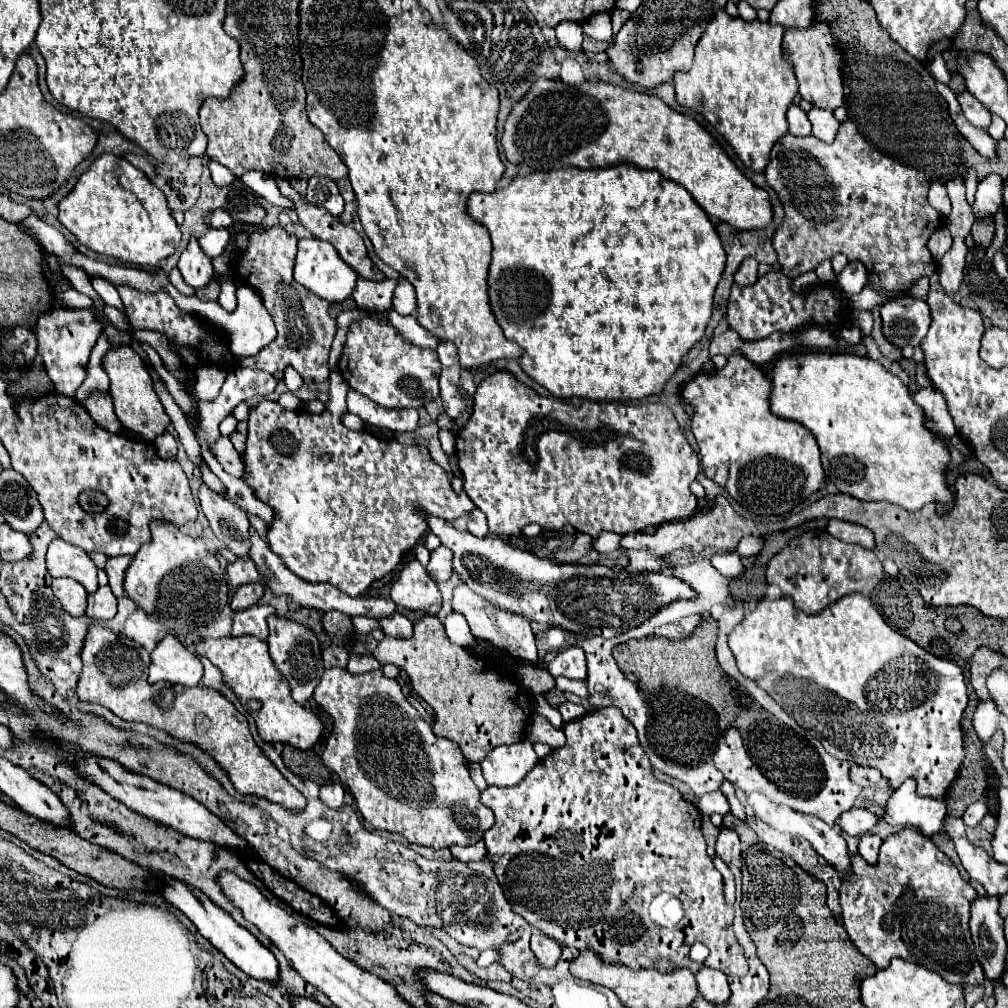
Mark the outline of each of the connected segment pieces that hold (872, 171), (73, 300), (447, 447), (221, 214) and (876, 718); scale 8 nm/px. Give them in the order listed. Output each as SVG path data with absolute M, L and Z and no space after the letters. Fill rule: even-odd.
M844 121L840 125L832 145L822 143L814 135L796 137L786 133L774 143L770 163L764 173L786 211L784 225L774 233L772 243L778 253L782 273L790 279L816 269L822 259L830 259L836 253L846 255L848 261L862 261L870 273L868 285L880 293L886 291L902 295L902 291L908 291L914 281L936 271L936 261L930 257L926 243L934 229L940 227L940 213L928 203L928 179L922 171L906 167L878 149L872 149L852 121Z
M71 287L61 292L59 297L65 308L74 309L74 307L92 307L92 299L86 295L78 293Z
M440 431L440 443L442 443L442 449L446 455L452 455L454 449L456 449L456 437L448 431Z
M216 209L210 217L206 217L206 221L214 227L214 229L220 229L220 227L230 227L232 225L232 217L226 209Z
M852 593L852 595L842 597L838 603L826 607L824 611L820 611L816 615L808 615L808 613L796 609L792 599L788 599L788 597L780 597L776 601L760 599L756 609L752 613L748 613L734 627L734 631L728 637L728 645L734 653L734 659L738 663L740 673L754 679L780 707L784 707L788 711L790 717L796 719L798 725L812 731L822 741L826 751L830 751L836 759L858 763L858 765L870 765L870 767L880 769L882 777L890 779L894 789L900 787L902 781L912 777L912 779L918 781L918 795L922 795L922 797L942 797L948 791L948 787L952 785L954 777L958 775L958 769L964 761L964 739L962 739L962 723L960 721L962 721L962 713L968 705L968 691L966 691L966 685L964 685L962 669L956 661L934 657L932 653L920 649L920 645L912 643L912 639L908 639L908 637L900 635L898 631L894 631L892 627L888 627L888 623L882 619L878 609L872 605L870 597L866 597L862 593ZM820 693L830 695L830 701L820 701Z

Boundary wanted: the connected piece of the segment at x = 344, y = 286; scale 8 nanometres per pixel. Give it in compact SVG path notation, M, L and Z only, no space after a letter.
M300 239L298 241L298 253L296 253L296 267L294 267L294 279L304 285L308 291L318 295L320 299L328 303L342 303L348 299L354 291L358 275L340 259L336 249L322 241L322 239Z

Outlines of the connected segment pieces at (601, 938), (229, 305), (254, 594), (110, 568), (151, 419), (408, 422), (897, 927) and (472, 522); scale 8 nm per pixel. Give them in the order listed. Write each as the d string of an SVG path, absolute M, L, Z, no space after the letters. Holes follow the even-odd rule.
M602 707L586 713L584 717L570 721L564 725L566 733L566 745L560 749L554 749L548 757L540 759L536 767L514 787L486 787L480 795L480 801L492 809L496 823L492 829L484 833L486 843L486 859L494 865L496 877L500 881L500 887L512 905L512 911L522 915L530 925L538 927L544 935L556 939L558 943L566 947L574 947L578 951L594 949L606 963L624 963L632 969L656 969L656 971L672 971L676 967L688 967L690 971L698 971L700 967L714 967L724 971L726 975L746 975L748 973L748 961L744 959L744 949L740 943L736 943L734 931L732 931L732 919L734 909L724 903L722 895L722 875L716 871L712 859L706 855L706 841L700 833L700 813L698 809L688 803L682 793L664 781L658 781L652 771L652 763L648 763L648 755L644 755L644 749L638 743L636 727L624 715L620 715L620 709L616 707ZM692 943L704 943L710 949L710 955L704 963L696 963L690 959L690 947Z
M218 275L218 279L220 279L220 285L222 285L218 303L220 303L224 309L234 311L234 309L236 309L236 287L234 287L232 279L226 277L226 275Z
M250 583L250 585L238 587L236 593L234 593L234 597L232 597L230 607L232 607L234 611L244 611L244 609L256 605L262 595L264 595L262 583Z
M128 555L108 557L108 561L106 561L106 573L108 573L108 579L110 579L112 593L116 597L124 595L124 575L126 575L130 561L132 561L132 557L128 557Z
M128 345L122 347L112 347L106 351L102 357L102 367L106 375L110 377L110 395L114 399L114 411L120 423L138 433L144 441L154 441L156 435L164 433L166 427L170 425L170 417L166 415L156 391L154 391L154 381L146 369L144 359Z
M348 389L348 411L356 413L362 421L380 427L390 429L394 433L400 431L414 431L418 427L418 411L416 409L386 409L376 403L372 403L368 397Z
M904 827L902 831L888 835L882 841L880 857L876 865L870 865L860 853L852 855L852 875L842 881L840 905L842 921L848 937L858 947L862 955L876 963L878 969L888 967L890 959L900 957L910 963L924 965L926 969L938 973L942 979L954 985L984 985L984 971L972 951L972 939L968 929L970 903L976 891L968 881L964 881L956 865L914 827Z
M478 509L472 511L472 515L470 515L470 519L468 519L468 529L470 529L472 535L476 535L476 537L480 537L480 539L488 535L488 523L486 523L486 517L484 517Z

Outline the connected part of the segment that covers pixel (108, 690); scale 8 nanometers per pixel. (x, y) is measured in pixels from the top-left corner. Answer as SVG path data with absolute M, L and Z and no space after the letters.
M90 625L88 627L88 635L84 639L84 647L82 647L82 673L78 679L78 697L80 701L90 701L90 703L100 703L104 707L108 707L110 711L114 711L120 719L124 721L140 721L158 729L168 731L170 735L182 739L182 741L192 741L196 745L200 745L204 751L208 751L230 775L234 787L240 793L252 793L258 797L264 797L268 801L280 803L290 811L302 811L306 805L306 797L302 793L296 791L296 787L292 787L284 775L280 775L280 771L276 771L276 767L272 767L272 761L262 753L262 749L256 745L250 729L248 729L248 721L246 717L216 689L208 689L204 685L196 685L196 687L184 687L184 685L172 685L172 683L156 683L150 685L148 683L148 665L150 665L150 653L140 647L138 643L134 643L132 639L114 633L106 627L100 625Z

